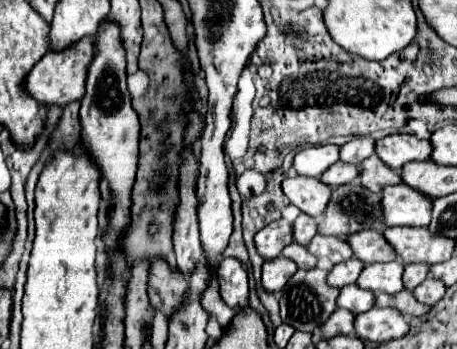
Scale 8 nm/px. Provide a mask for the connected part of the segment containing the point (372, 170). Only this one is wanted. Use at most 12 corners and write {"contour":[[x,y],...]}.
{"contour":[[377,155],[361,163],[361,185],[381,191],[399,185],[399,171],[387,167]]}

